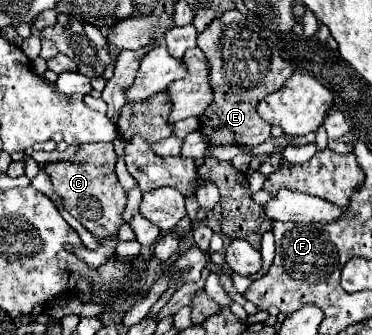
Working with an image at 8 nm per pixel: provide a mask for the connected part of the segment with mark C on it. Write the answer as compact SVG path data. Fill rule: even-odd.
M93 142L81 144L79 152L71 160L47 162L39 166L51 178L53 190L63 198L69 214L75 216L97 238L117 236L119 226L125 224L123 210L127 204L127 192L123 190L115 174L115 160L117 154L113 150L113 144Z

